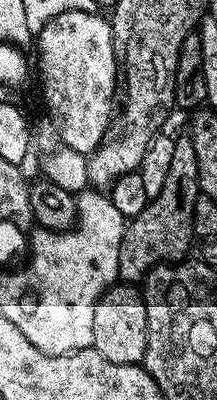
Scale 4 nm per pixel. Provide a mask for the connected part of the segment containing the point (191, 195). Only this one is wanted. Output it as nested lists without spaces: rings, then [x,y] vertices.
[[[188,135],[178,136],[171,167],[167,171],[167,180],[163,182],[159,195],[151,198],[142,213],[125,226],[125,234],[119,247],[117,272],[122,282],[140,282],[149,274],[150,269],[157,265],[180,262],[188,254],[185,252],[188,251],[189,241],[193,237],[191,215],[195,211],[195,199],[199,195],[198,171],[199,163],[195,163],[195,147],[191,147],[191,139]]]

